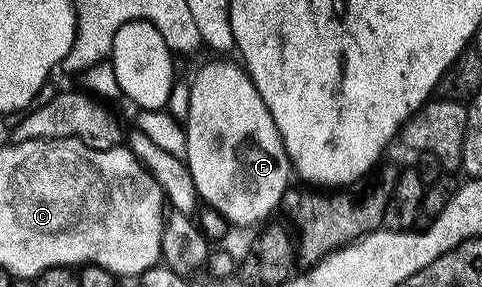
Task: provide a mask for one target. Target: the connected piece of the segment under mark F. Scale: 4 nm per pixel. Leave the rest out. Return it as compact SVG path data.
M208 63L190 83L188 132L188 172L196 186L196 194L209 208L227 219L233 228L263 224L268 214L279 208L284 192L289 190L290 164L282 137L270 117L270 109L262 101L254 81L243 66L232 63Z

